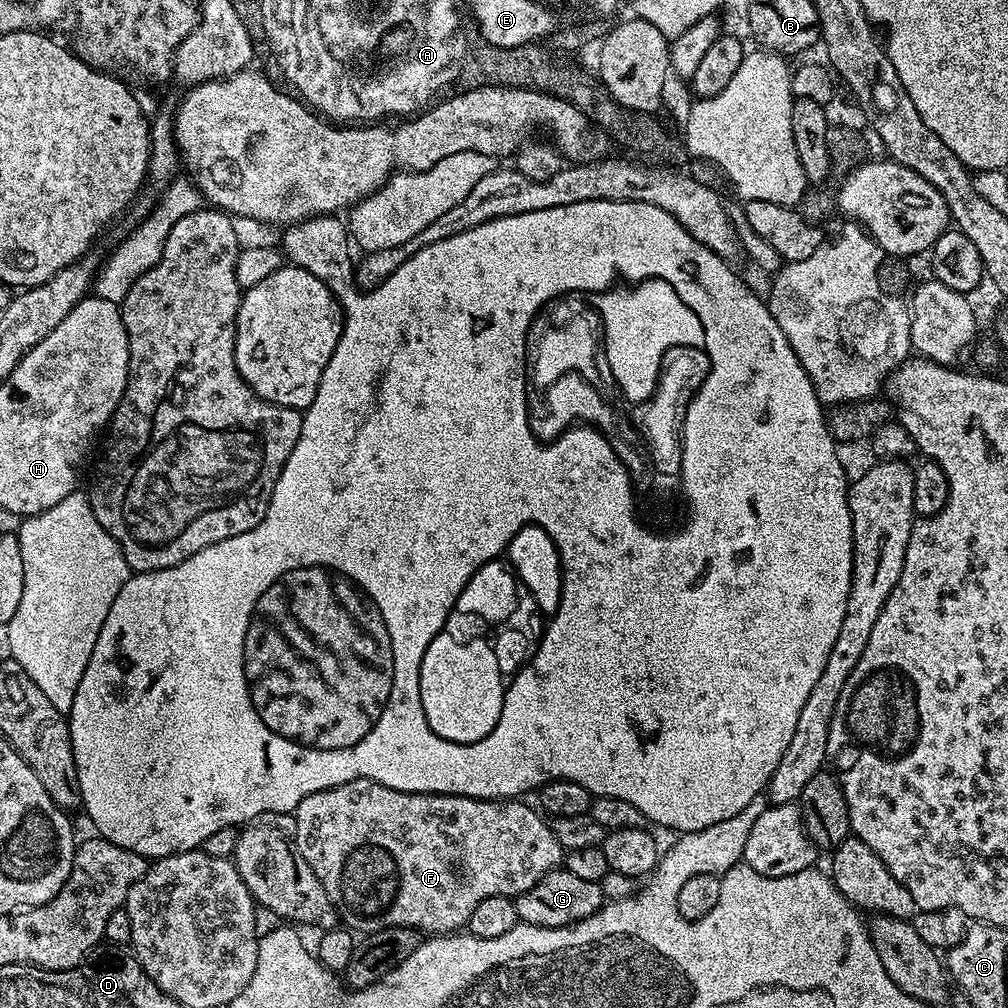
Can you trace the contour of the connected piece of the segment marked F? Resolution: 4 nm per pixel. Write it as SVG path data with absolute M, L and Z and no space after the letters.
M351 780L342 786L310 794L302 798L302 802L298 802L294 813L296 819L294 847L302 854L302 858L306 858L310 870L318 874L318 882L322 882L330 902L334 902L339 919L349 929L361 932L360 934L377 932L383 928L415 928L424 934L456 934L467 925L470 914L474 914L474 906L478 906L482 898L521 896L523 892L530 890L530 886L537 884L546 873L557 871L563 865L566 849L558 842L551 823L535 807L532 809L530 805L523 804L524 802L520 798L475 800L469 796L441 792L403 792L390 786L382 786L373 780Z

